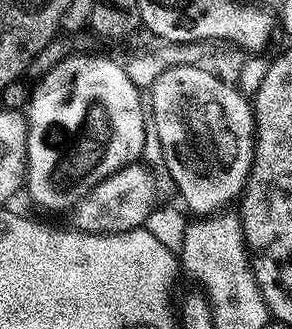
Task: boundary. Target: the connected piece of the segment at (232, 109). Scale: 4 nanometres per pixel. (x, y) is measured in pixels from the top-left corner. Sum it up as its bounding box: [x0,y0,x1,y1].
[149,66,255,216]

